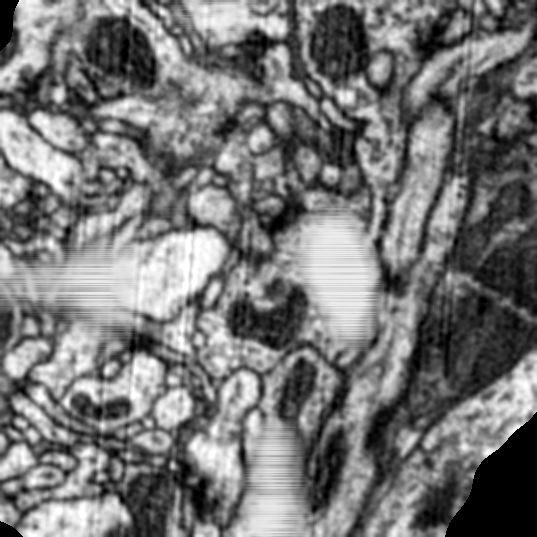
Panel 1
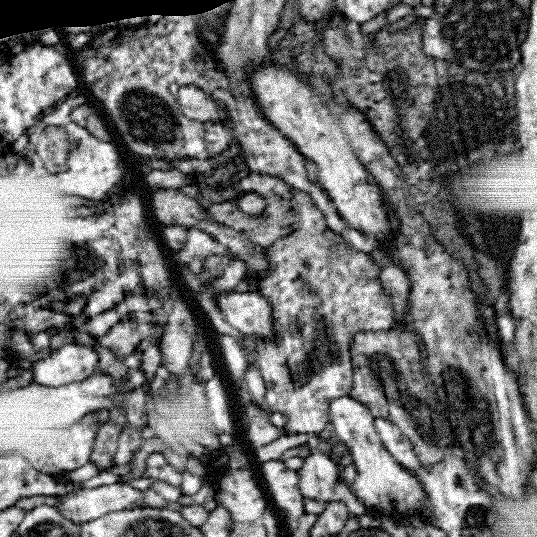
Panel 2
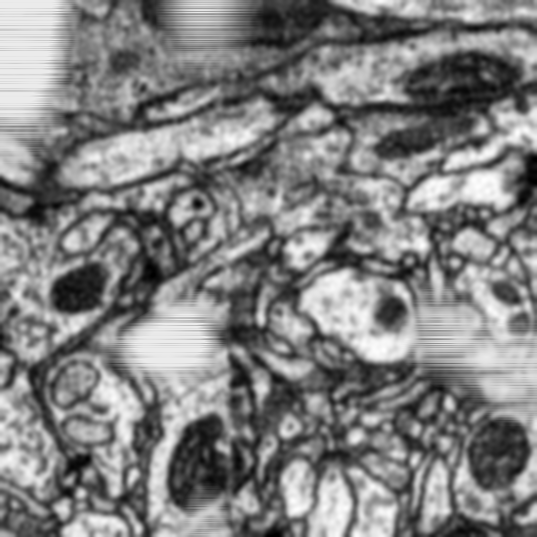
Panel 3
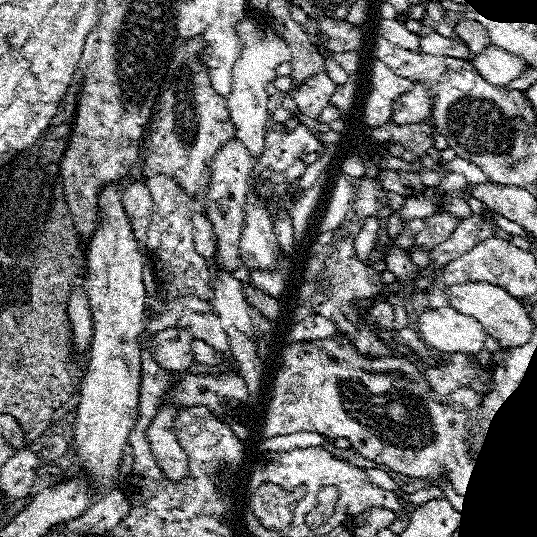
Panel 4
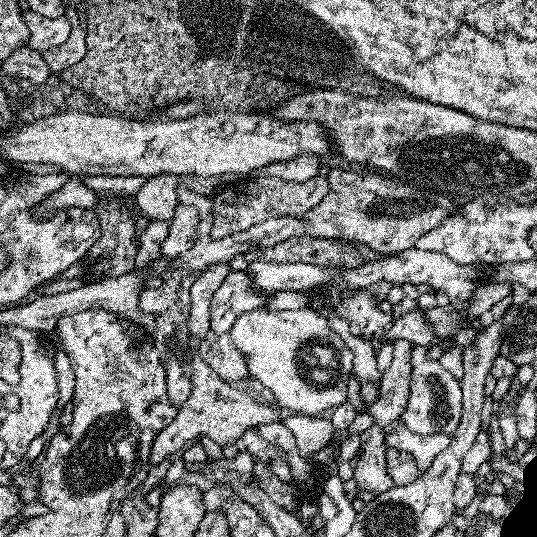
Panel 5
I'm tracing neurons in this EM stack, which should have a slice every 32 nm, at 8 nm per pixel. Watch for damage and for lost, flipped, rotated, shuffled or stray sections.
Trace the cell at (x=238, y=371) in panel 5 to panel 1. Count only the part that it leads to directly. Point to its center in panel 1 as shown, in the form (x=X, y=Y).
(x=213, y=205)

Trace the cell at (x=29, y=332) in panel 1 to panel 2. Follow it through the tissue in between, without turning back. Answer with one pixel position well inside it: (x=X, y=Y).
(x=196, y=517)

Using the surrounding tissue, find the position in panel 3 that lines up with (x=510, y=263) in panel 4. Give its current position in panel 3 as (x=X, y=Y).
(x=378, y=520)

